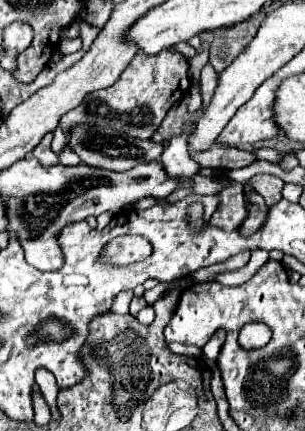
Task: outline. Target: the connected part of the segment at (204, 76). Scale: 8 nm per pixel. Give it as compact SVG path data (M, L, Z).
M207 64L207 66L202 69L199 84L201 84L203 108L206 108L209 105L209 100L213 98L215 88L217 88L217 76L215 76L215 70L213 70L211 64Z

